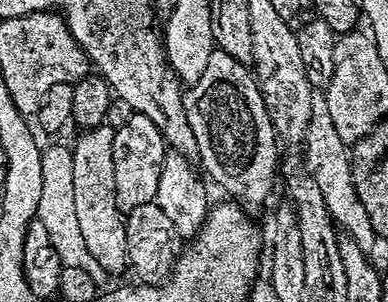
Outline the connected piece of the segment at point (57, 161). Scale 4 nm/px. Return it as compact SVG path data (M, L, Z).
M51 144L42 149L41 158L41 198L37 218L45 231L49 233L49 242L53 242L53 250L61 258L64 266L74 266L85 270L89 278L96 282L104 279L105 273L96 258L93 258L87 246L84 236L81 235L80 223L77 222L76 203L73 202L73 158L72 149L66 144Z

